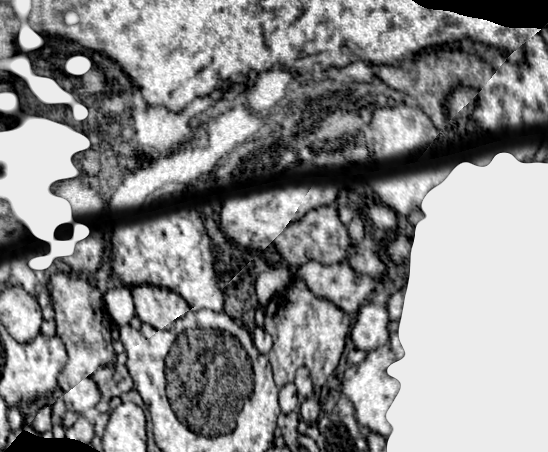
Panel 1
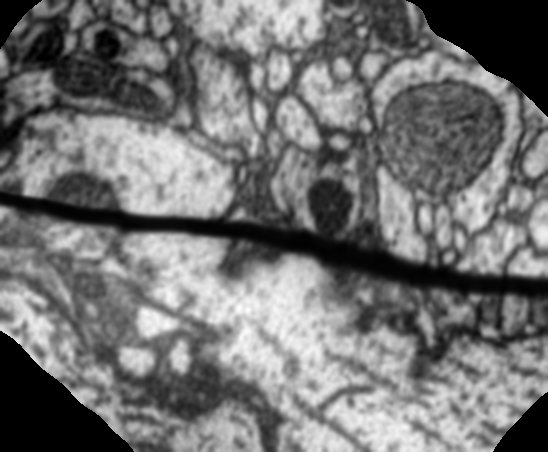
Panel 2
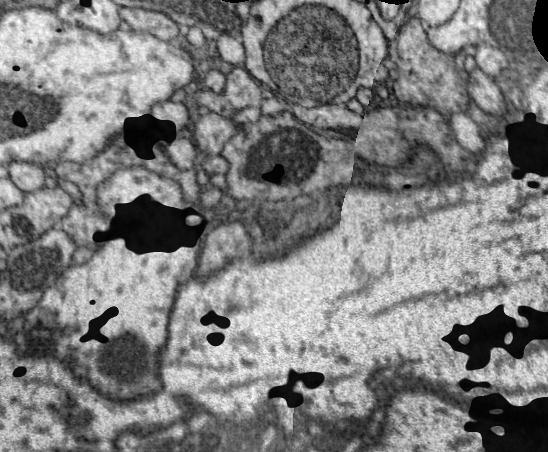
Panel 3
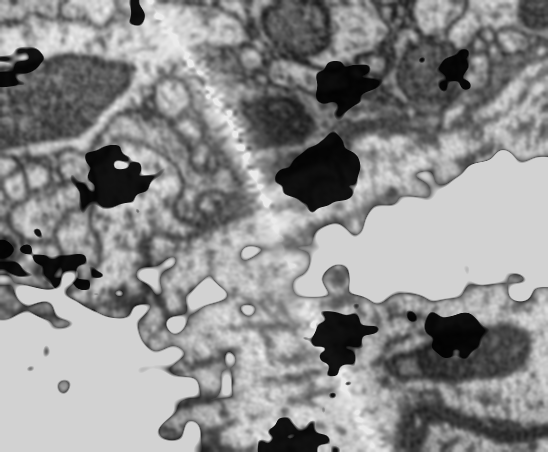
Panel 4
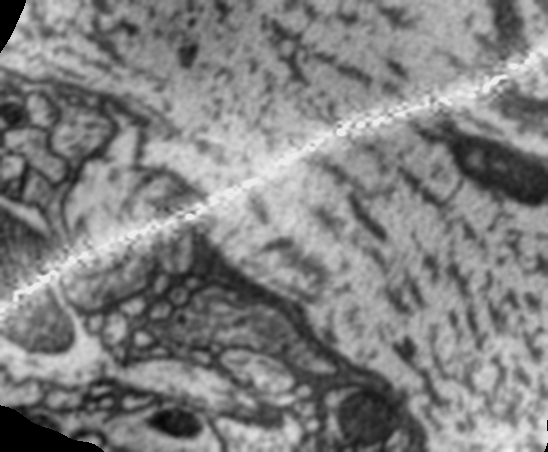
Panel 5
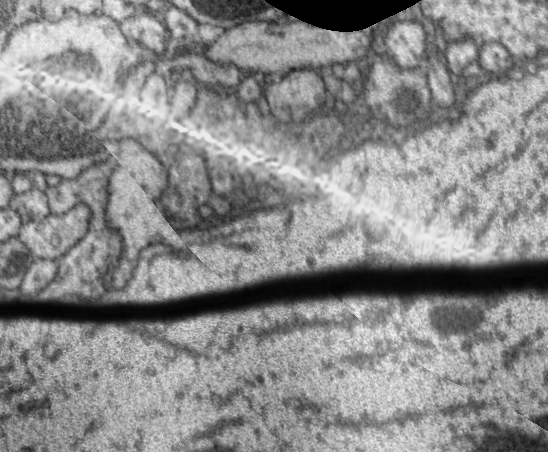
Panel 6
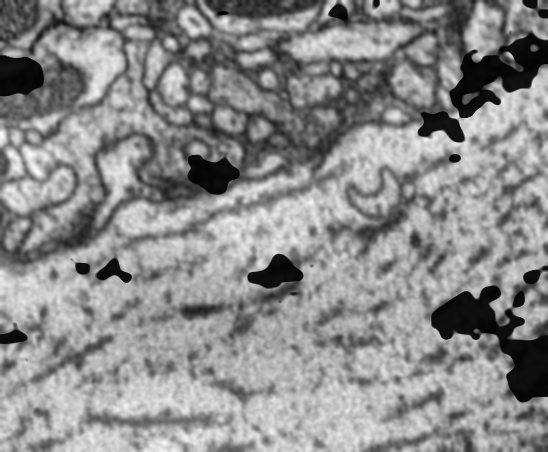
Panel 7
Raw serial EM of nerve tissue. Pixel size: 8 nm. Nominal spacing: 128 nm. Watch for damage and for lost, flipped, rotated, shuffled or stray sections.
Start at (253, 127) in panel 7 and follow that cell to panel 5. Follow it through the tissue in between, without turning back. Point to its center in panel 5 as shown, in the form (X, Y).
(179, 296)

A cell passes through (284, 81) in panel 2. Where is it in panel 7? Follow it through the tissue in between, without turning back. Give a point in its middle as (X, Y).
(173, 86)

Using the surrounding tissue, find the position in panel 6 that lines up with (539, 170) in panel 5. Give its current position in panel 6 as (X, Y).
(494, 332)

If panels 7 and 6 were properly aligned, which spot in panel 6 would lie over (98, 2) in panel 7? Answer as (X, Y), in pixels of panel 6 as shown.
(78, 4)

